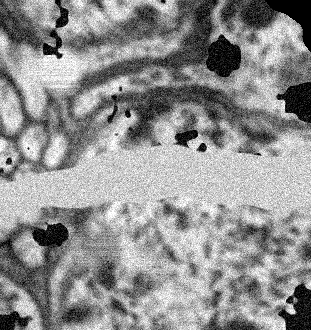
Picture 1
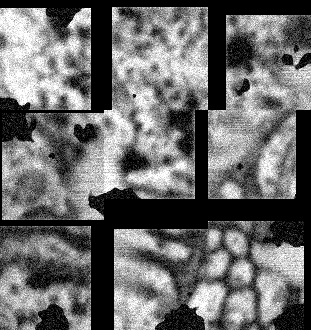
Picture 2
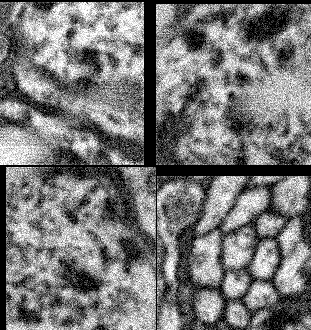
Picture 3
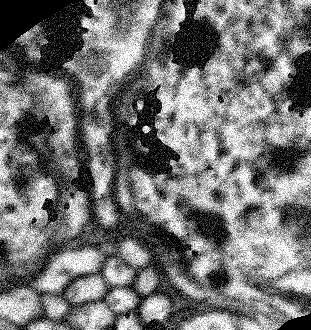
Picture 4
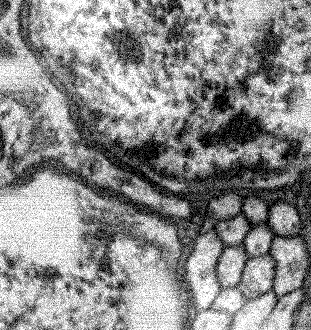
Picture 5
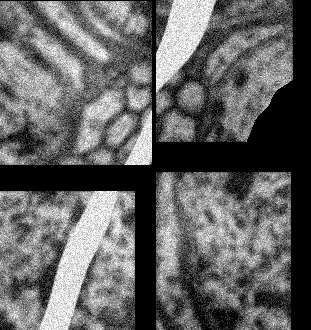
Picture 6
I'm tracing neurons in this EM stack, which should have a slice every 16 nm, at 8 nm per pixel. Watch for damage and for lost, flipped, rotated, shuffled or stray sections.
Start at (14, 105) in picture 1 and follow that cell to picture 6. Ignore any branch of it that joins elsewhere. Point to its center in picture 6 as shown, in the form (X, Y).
(123, 127)

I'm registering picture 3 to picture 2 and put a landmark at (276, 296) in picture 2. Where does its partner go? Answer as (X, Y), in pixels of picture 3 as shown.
(203, 257)

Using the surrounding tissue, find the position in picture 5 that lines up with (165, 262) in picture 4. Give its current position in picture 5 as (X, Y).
(248, 185)

